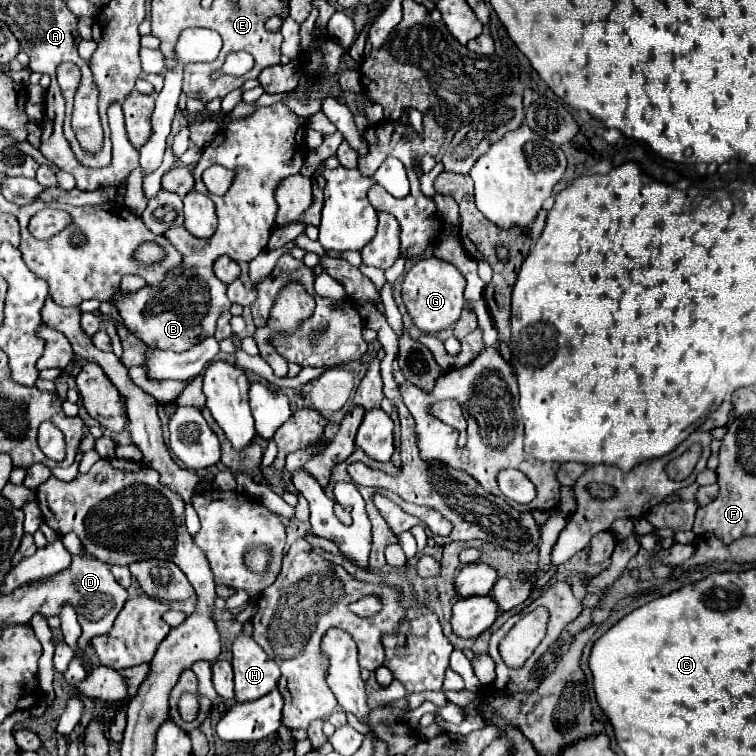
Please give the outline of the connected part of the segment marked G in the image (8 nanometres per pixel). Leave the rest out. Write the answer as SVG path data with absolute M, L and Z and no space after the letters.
M424 258L418 260L406 274L404 284L402 284L402 300L406 304L408 314L412 316L414 324L422 330L422 332L438 332L444 328L450 328L462 314L466 300L464 300L464 286L466 280L464 276L458 272L458 268L454 268L452 264L438 260L438 258Z

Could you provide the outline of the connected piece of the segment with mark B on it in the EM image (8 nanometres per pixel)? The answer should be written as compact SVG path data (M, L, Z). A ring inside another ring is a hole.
M280 102L258 106L250 116L228 122L216 134L214 142L202 150L202 158L193 170L196 191L209 194L202 181L202 172L212 164L220 164L236 172L230 190L224 196L216 196L218 228L214 236L196 238L188 234L184 226L168 230L166 238L184 256L182 266L174 274L168 274L166 284L146 286L126 298L118 292L114 300L124 326L146 346L184 352L214 334L216 320L220 314L230 310L230 300L226 298L226 284L218 282L212 272L212 264L222 254L238 263L249 263L266 248L276 226L276 188L284 178L298 174L304 164L304 132L306 118L296 116L284 102Z

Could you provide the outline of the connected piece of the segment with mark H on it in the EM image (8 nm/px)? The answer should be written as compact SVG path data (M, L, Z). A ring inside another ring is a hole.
M240 634L232 646L234 696L238 702L258 700L278 686L280 670L266 652L248 636Z

